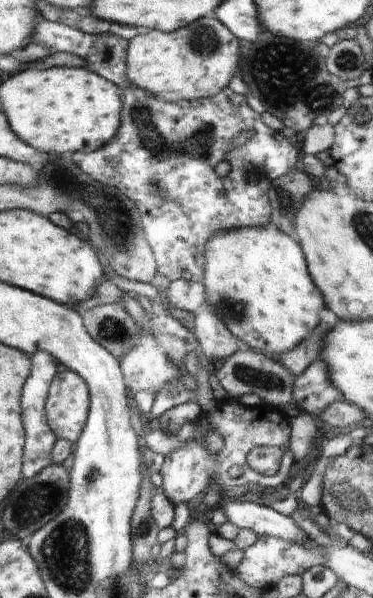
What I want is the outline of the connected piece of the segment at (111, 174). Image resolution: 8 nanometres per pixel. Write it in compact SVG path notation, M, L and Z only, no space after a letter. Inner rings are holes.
M41 18L36 23L32 33L31 37L35 41L49 45L49 51L63 51L82 57L95 73L99 71L101 77L108 78L125 91L125 125L121 125L121 133L117 133L117 137L113 137L105 149L97 149L93 153L73 153L73 161L81 171L103 185L118 189L137 206L144 236L156 261L157 273L165 275L171 282L184 279L202 283L206 262L205 243L216 231L266 226L271 222L271 207L267 197L269 185L273 184L273 179L284 176L297 165L299 153L281 132L273 131L263 123L262 114L249 106L245 96L227 88L207 99L164 102L127 81L128 41L124 38L112 33L88 34L46 18ZM242 131L249 131L251 137L244 144L235 147L232 141ZM221 161L227 161L231 165L230 172L224 177L217 176L215 172L215 166Z

